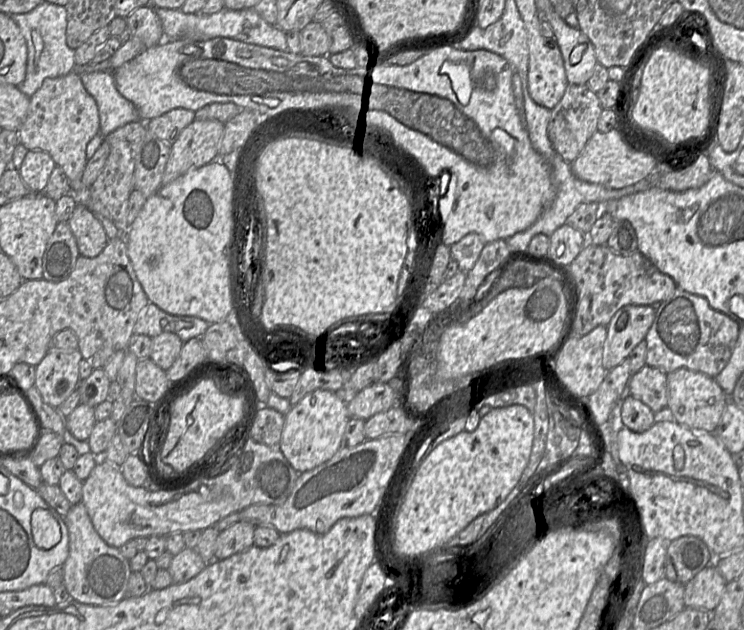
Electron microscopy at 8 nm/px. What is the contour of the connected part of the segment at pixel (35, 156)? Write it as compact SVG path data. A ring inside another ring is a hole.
M29 150L21 164L21 179L34 194L43 194L49 176L56 163L51 156L40 150Z

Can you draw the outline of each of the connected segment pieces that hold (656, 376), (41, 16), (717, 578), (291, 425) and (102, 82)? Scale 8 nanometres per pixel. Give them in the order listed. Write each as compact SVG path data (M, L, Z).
M645 365L629 380L630 395L646 404L654 413L667 407L667 374Z
M42 1L27 13L8 14L18 25L27 43L26 76L17 87L32 96L46 78L55 78L68 74L75 65L75 50L66 42L67 11L65 6Z
M706 566L684 585L685 607L713 612L721 600L726 583L715 566Z
M317 389L306 394L285 415L278 447L298 473L312 470L330 460L342 447L342 438L349 420L347 404L335 392Z
M112 71L82 73L80 79L97 103L100 133L103 136L106 137L116 129L139 120L134 104L117 90Z

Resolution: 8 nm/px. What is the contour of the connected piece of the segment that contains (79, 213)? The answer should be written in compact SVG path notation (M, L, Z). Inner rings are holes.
M76 204L67 222L76 239L81 256L94 258L108 244L109 239L101 222L83 204Z

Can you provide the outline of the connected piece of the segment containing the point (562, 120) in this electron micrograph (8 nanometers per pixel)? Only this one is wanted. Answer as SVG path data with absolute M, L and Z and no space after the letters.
M568 84L563 97L551 110L548 124L548 136L552 146L566 162L572 163L597 131L602 110L597 93L591 91L587 85Z

